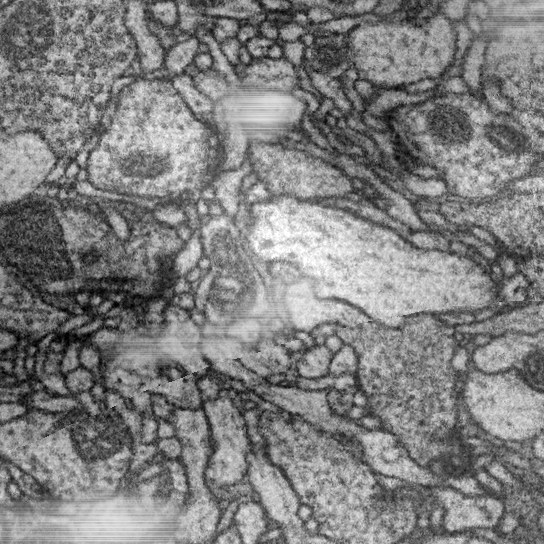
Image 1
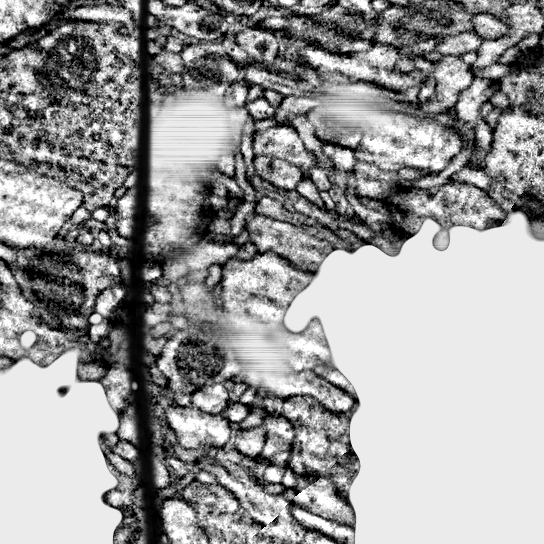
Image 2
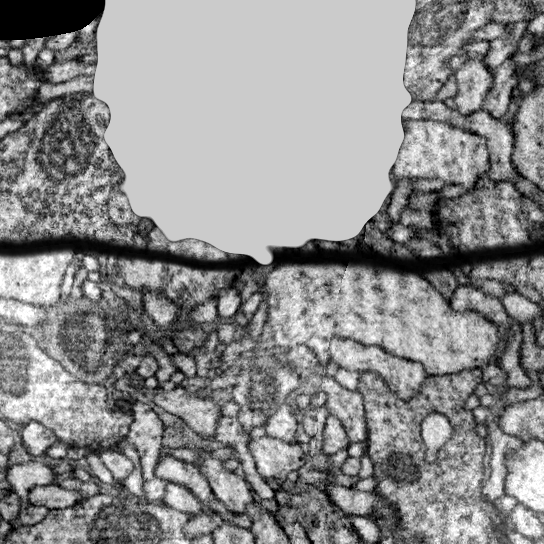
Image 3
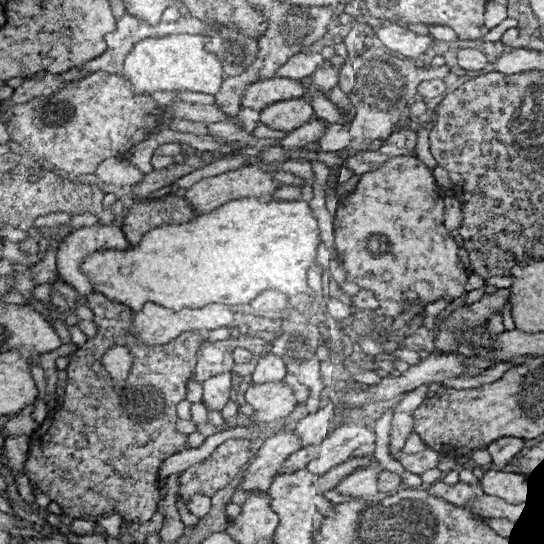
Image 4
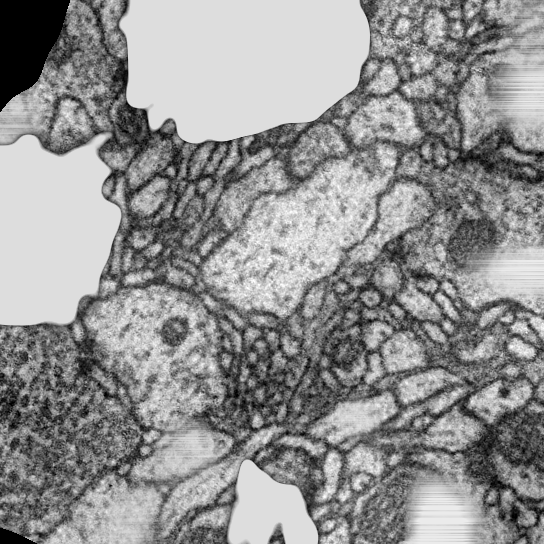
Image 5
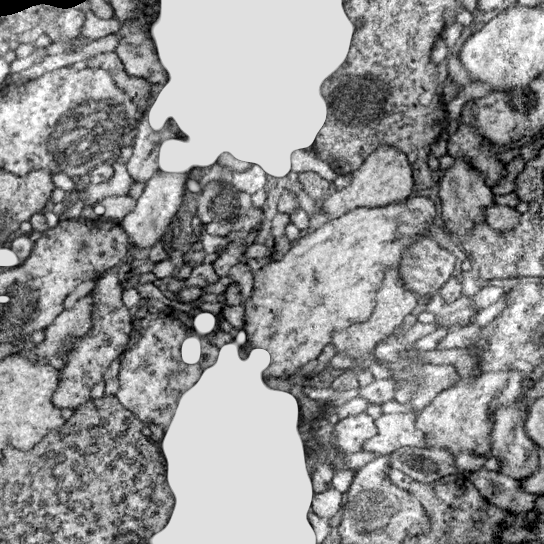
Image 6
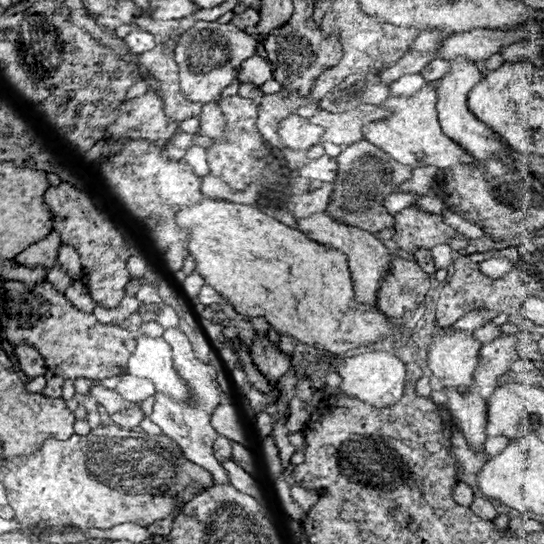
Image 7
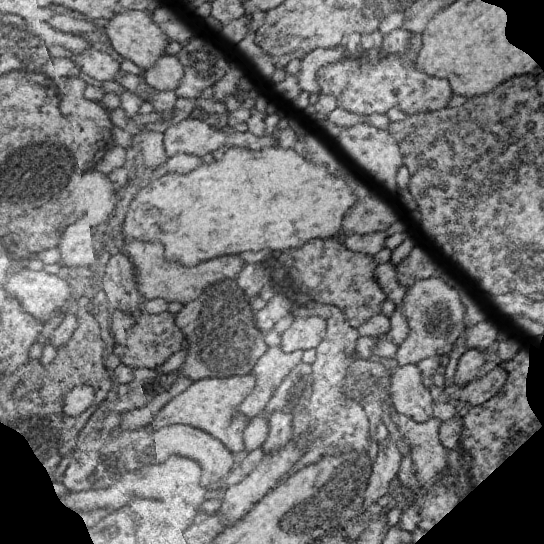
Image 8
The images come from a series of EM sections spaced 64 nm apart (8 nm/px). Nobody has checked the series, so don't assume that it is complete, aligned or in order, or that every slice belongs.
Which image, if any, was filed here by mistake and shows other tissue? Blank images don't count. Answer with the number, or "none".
none

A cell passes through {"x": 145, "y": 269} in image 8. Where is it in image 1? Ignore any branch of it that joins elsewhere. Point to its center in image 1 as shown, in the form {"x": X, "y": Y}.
{"x": 286, "y": 171}

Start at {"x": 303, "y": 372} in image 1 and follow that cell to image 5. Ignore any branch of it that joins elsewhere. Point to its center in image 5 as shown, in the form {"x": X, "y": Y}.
{"x": 422, "y": 307}

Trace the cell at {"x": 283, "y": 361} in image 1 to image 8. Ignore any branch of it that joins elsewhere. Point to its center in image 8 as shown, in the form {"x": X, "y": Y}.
{"x": 135, "y": 36}

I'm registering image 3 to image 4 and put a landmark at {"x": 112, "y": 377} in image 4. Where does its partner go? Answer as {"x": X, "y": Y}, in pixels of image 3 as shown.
{"x": 441, "y": 448}

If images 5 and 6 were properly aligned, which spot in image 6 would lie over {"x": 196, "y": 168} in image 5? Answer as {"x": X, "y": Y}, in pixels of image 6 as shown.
{"x": 382, "y": 389}

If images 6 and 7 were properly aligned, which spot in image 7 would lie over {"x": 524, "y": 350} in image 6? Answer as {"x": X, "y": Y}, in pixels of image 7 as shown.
{"x": 478, "y": 179}

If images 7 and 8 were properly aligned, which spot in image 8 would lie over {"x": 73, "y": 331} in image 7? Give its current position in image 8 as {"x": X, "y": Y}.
{"x": 329, "y": 20}

